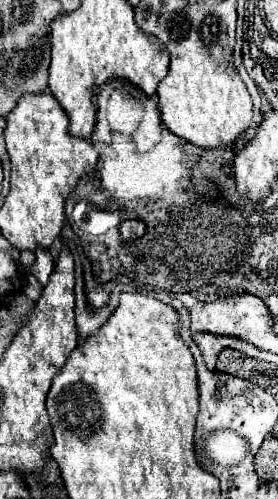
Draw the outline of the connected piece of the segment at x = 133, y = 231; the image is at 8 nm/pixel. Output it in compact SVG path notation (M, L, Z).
M123 220L119 226L119 232L121 232L121 240L129 242L145 234L145 224L141 220Z

